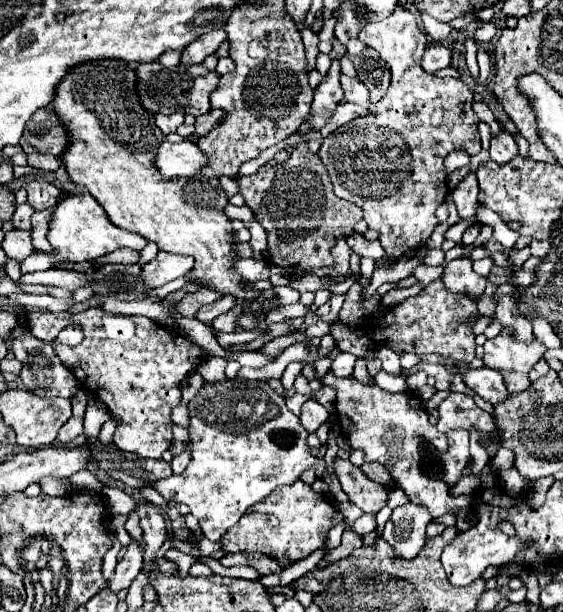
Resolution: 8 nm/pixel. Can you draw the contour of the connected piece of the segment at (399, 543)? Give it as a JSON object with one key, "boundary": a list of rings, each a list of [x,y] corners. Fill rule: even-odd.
{"boundary":[[[408,502],[392,512],[390,520],[380,532],[380,538],[392,546],[396,556],[402,560],[412,560],[426,544],[426,526],[430,520],[432,516],[426,508]]]}

